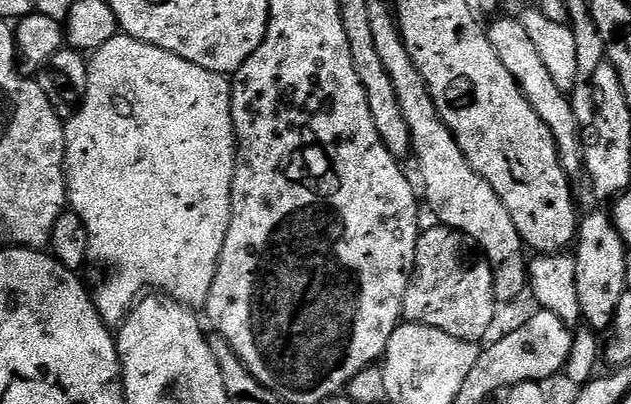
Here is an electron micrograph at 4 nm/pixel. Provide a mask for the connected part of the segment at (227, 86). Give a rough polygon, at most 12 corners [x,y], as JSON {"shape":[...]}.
{"shape":[[114,36],[66,121],[107,273],[206,305],[229,234],[231,80]]}

